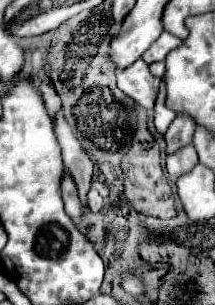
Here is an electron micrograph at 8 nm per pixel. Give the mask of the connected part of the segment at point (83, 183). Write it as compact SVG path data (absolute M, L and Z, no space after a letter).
M62 110L56 114L56 120L54 120L54 134L56 134L56 140L62 148L62 160L64 160L64 166L68 170L68 174L72 176L72 180L76 182L76 188L78 188L78 196L82 200L82 204L86 206L86 194L90 190L90 182L92 182L92 172L94 172L94 164L92 160L86 156L82 144L78 142L78 138L74 136L72 128L68 126Z

